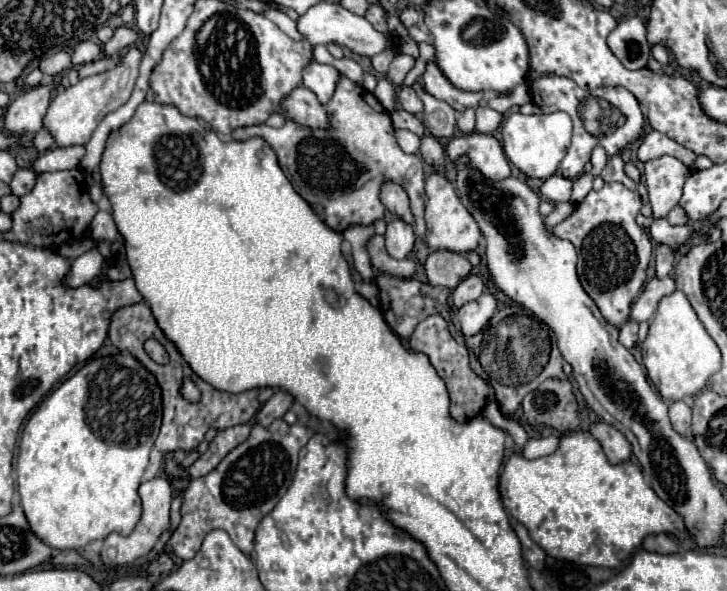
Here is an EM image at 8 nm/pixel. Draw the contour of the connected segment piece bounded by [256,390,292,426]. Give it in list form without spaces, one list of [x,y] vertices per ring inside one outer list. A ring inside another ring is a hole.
[[[278,390],[278,392],[258,410],[258,414],[256,414],[256,424],[260,424],[260,426],[270,426],[270,422],[274,422],[274,418],[282,418],[282,416],[288,412],[290,404],[292,404],[292,396],[286,394],[286,392],[282,392],[282,390]]]

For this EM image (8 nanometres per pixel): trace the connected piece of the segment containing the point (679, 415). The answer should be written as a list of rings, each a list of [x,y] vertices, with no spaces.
[[[678,400],[678,402],[670,404],[670,422],[678,434],[688,434],[690,418],[692,418],[692,414],[690,414],[688,402]]]

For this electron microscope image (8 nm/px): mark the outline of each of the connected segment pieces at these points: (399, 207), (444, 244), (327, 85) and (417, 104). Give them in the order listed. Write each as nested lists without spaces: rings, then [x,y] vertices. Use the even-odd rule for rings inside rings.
[[[386,180],[380,188],[380,198],[382,198],[382,204],[386,206],[386,210],[390,210],[392,214],[396,214],[398,218],[402,218],[408,224],[414,222],[414,216],[408,206],[408,194],[402,190],[402,186]]]
[[[432,172],[426,178],[426,226],[428,226],[426,244],[434,250],[444,248],[444,250],[466,254],[476,250],[478,242],[482,240],[482,232],[474,222],[474,216],[466,210],[466,206],[462,206],[452,182],[440,172]]]
[[[310,62],[304,68],[304,86],[310,88],[312,92],[316,92],[318,100],[322,104],[328,104],[328,100],[332,98],[336,84],[338,84],[340,72],[334,66],[328,64],[318,64],[318,62]]]
[[[412,86],[402,88],[402,90],[398,92],[398,102],[400,102],[400,106],[402,106],[406,112],[410,112],[410,114],[422,112],[422,102],[420,102],[420,98],[416,96],[416,92],[414,92]]]

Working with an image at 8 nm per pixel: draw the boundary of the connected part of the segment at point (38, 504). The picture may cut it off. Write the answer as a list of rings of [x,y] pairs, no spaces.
[[[110,356],[110,358],[94,358],[94,360],[90,360],[90,362],[88,362],[88,364],[86,364],[86,366],[82,366],[82,368],[80,368],[80,370],[78,370],[78,372],[76,372],[76,374],[74,374],[74,376],[70,376],[70,378],[68,378],[68,380],[64,380],[64,382],[62,382],[62,384],[60,384],[60,386],[58,386],[58,388],[56,388],[56,390],[52,390],[52,392],[50,392],[50,394],[48,394],[48,396],[46,396],[46,398],[44,398],[44,402],[42,402],[42,404],[40,404],[40,406],[38,406],[38,410],[36,410],[36,412],[34,412],[34,414],[32,414],[32,416],[30,416],[30,418],[28,418],[28,420],[27,420],[27,421],[26,421],[26,423],[25,423],[25,425],[24,425],[24,430],[22,430],[22,438],[20,438],[20,454],[18,454],[18,462],[16,462],[16,476],[18,476],[18,492],[20,492],[20,504],[22,504],[22,510],[24,510],[24,514],[26,514],[26,520],[28,520],[28,522],[30,522],[30,530],[34,530],[34,534],[36,534],[36,536],[38,536],[38,538],[40,538],[40,540],[42,540],[42,542],[46,542],[46,544],[48,544],[48,546],[52,546],[52,548],[54,548],[54,550],[68,550],[68,548],[82,548],[82,546],[86,546],[86,544],[88,544],[88,542],[92,542],[92,540],[104,540],[104,538],[106,538],[106,536],[108,536],[108,534],[112,534],[112,532],[118,532],[118,534],[122,534],[122,536],[126,536],[126,534],[130,534],[130,532],[132,532],[132,530],[134,530],[134,526],[136,526],[136,522],[138,522],[138,520],[140,520],[140,514],[142,514],[142,510],[144,510],[144,508],[142,508],[142,506],[140,506],[140,499],[141,499],[141,503],[142,503],[142,498],[138,498],[138,490],[140,490],[140,484],[142,484],[142,482],[148,482],[148,480],[152,480],[152,478],[158,478],[158,475],[157,475],[157,476],[156,476],[156,475],[154,475],[154,476],[153,476],[153,475],[151,475],[151,476],[150,476],[150,477],[146,477],[146,481],[143,481],[143,478],[145,478],[145,477],[144,477],[144,474],[145,474],[145,473],[147,473],[147,470],[146,470],[146,469],[145,469],[145,472],[144,472],[144,468],[146,468],[146,464],[148,464],[148,465],[155,465],[155,466],[156,466],[156,468],[157,468],[157,472],[158,472],[158,474],[159,474],[159,472],[160,472],[160,464],[159,464],[159,463],[158,463],[158,462],[157,462],[157,461],[156,461],[156,462],[150,462],[150,457],[149,457],[149,463],[148,463],[148,456],[150,456],[150,455],[151,455],[151,454],[152,454],[152,453],[151,453],[151,452],[150,452],[150,448],[152,448],[152,444],[154,444],[154,440],[156,440],[156,436],[158,436],[158,430],[160,430],[160,422],[162,422],[162,396],[160,396],[160,388],[158,388],[158,384],[156,384],[156,378],[154,378],[154,376],[152,376],[152,374],[150,374],[150,372],[148,372],[148,370],[146,370],[146,368],[144,368],[144,366],[142,366],[142,364],[140,364],[140,362],[138,362],[138,360],[134,360],[134,358],[132,358],[132,356],[130,356],[130,364],[128,364],[128,358],[122,358],[122,356],[116,356],[116,358],[112,358],[112,356]]]

